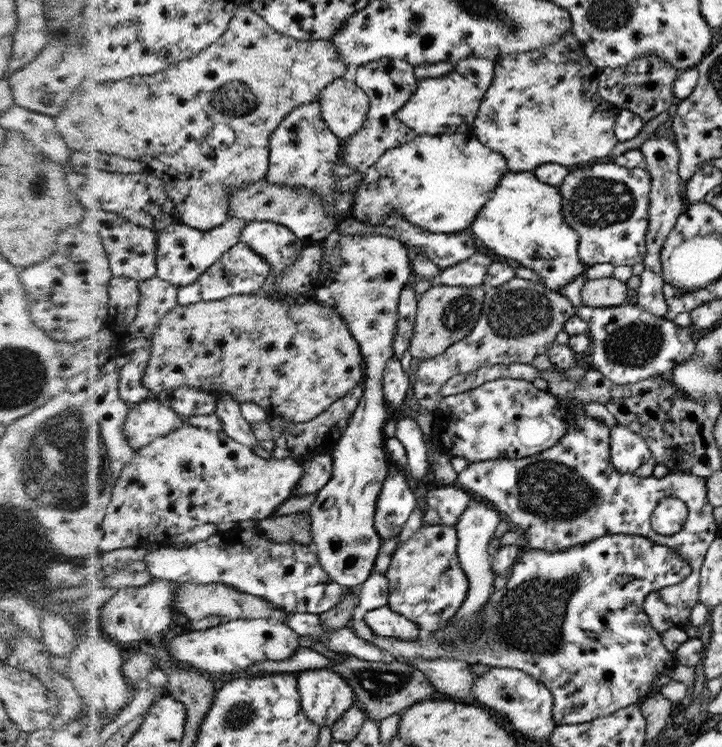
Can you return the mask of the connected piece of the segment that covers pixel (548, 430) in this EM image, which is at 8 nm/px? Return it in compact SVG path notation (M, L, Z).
M499 378L485 382L462 394L453 394L432 412L431 437L438 440L439 449L451 458L466 458L469 464L494 458L526 458L552 449L567 434L572 423L560 404L560 399L543 391L531 381Z

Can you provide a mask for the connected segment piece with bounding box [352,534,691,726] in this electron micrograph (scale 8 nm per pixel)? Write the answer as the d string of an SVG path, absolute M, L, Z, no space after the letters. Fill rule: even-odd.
M614 534L598 538L596 541L588 542L586 545L576 546L574 549L562 550L558 552L533 550L522 552L519 560L512 567L508 574L507 585L500 590L495 590L491 594L487 605L480 612L480 620L482 620L482 628L463 628L459 626L459 622L455 622L455 617L449 621L449 624L438 630L425 631L420 630L419 636L414 640L403 640L394 637L384 637L376 634L371 627L367 626L365 621L356 621L352 627L355 633L363 640L371 642L374 646L380 647L387 656L396 660L398 658L423 658L423 659L458 659L473 664L484 664L486 666L500 668L514 668L522 670L526 674L530 674L533 678L540 680L546 687L551 689L554 695L554 719L558 726L577 725L584 722L594 721L595 718L608 716L617 710L626 706L639 703L641 698L645 698L655 682L666 674L666 668L671 670L675 667L674 654L670 656L670 652L666 650L666 646L660 640L660 631L656 632L655 627L651 625L650 616L644 610L646 598L655 592L655 590L663 589L665 586L677 585L686 580L691 574L691 563L686 558L681 558L671 547L661 546L651 542L650 539L643 538L642 535L636 534ZM464 645L470 645L472 650L466 657L463 656Z

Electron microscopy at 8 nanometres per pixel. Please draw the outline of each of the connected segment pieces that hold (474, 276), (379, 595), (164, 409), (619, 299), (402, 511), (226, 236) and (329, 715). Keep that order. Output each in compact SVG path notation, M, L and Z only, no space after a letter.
M475 254L467 261L459 262L458 265L441 269L441 273L435 278L435 284L446 286L485 286L484 277L492 259L484 254Z
M373 573L358 587L356 618L365 612L386 606L389 601L389 580L380 573Z
M153 397L144 403L133 405L128 422L126 422L126 436L128 436L128 442L131 443L131 446L136 450L140 450L148 445L152 445L152 442L155 442L157 439L162 439L172 434L172 432L180 429L182 425L187 423L188 419L178 414L161 397Z
M615 277L587 279L582 289L583 305L592 308L608 308L626 303L627 283Z
M392 466L375 510L375 526L380 539L398 537L416 506L417 499L408 484L408 472Z
M230 217L222 226L214 230L200 230L183 222L172 224L170 228L159 233L159 249L157 254L158 277L171 282L174 286L190 286L211 269L229 250L243 241L243 232L248 221Z
M306 670L299 675L303 707L318 726L330 726L354 704L352 686L335 670Z

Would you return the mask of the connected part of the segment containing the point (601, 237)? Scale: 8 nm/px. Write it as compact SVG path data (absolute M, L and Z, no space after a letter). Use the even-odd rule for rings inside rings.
M613 161L579 167L566 175L559 190L563 196L564 218L579 233L579 254L587 268L604 262L614 267L643 262L651 199L648 169L623 167Z

